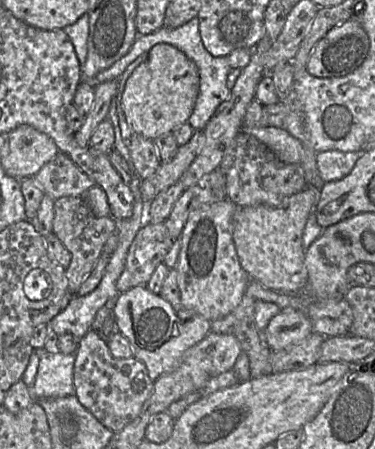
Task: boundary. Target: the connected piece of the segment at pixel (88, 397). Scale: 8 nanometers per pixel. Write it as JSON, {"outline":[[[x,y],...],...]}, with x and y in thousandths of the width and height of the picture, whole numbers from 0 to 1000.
{"outline":[[[240,733],[208,762],[197,813],[200,880],[264,940],[315,962],[355,938],[408,871],[408,849],[376,804],[360,795],[304,797],[280,764]]]}

